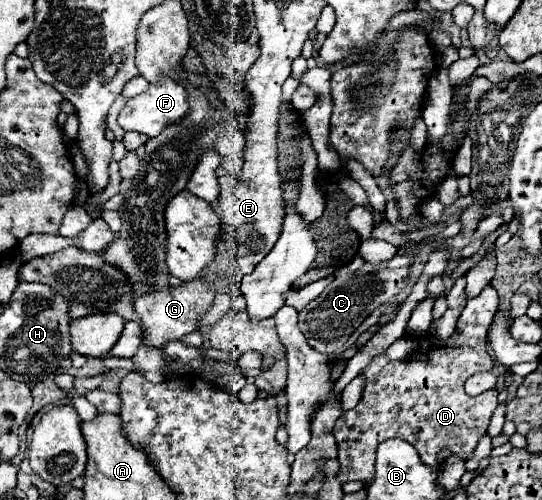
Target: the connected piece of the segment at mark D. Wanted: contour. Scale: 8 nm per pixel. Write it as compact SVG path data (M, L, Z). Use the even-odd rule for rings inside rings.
M486 285L478 297L470 299L458 317L456 331L448 339L434 339L430 335L424 335L420 339L420 349L406 357L404 361L388 361L386 355L374 357L372 363L362 371L366 377L364 393L358 405L352 411L346 411L344 417L340 417L334 425L334 437L338 443L338 461L340 461L340 473L338 477L342 483L358 479L368 483L374 473L374 453L376 445L384 439L398 437L408 443L412 443L424 461L424 465L440 465L446 457L458 455L460 459L470 459L472 451L478 443L478 439L486 433L490 415L498 403L498 391L486 391L478 397L468 397L464 393L464 381L480 371L492 371L492 357L486 351L486 333L490 329L490 323L498 311L498 293L492 285Z

